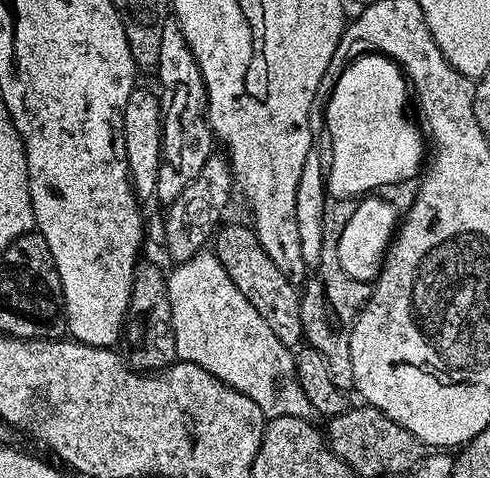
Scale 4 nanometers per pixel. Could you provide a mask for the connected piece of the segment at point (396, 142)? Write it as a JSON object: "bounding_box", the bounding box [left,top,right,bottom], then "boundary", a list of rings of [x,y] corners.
{"bounding_box":[324,53,426,199],"boundary":[[[365,53],[361,57],[355,58],[353,62],[346,66],[344,72],[338,77],[337,84],[334,85],[334,90],[327,99],[324,108],[326,112],[326,132],[327,135],[330,134],[330,140],[332,142],[332,164],[329,163],[328,166],[327,193],[333,199],[358,198],[377,191],[384,185],[415,177],[421,171],[426,148],[424,145],[423,135],[421,134],[417,123],[415,121],[413,123],[406,114],[406,104],[408,100],[410,101],[410,90],[405,73],[393,59],[387,58],[383,53]]]}

